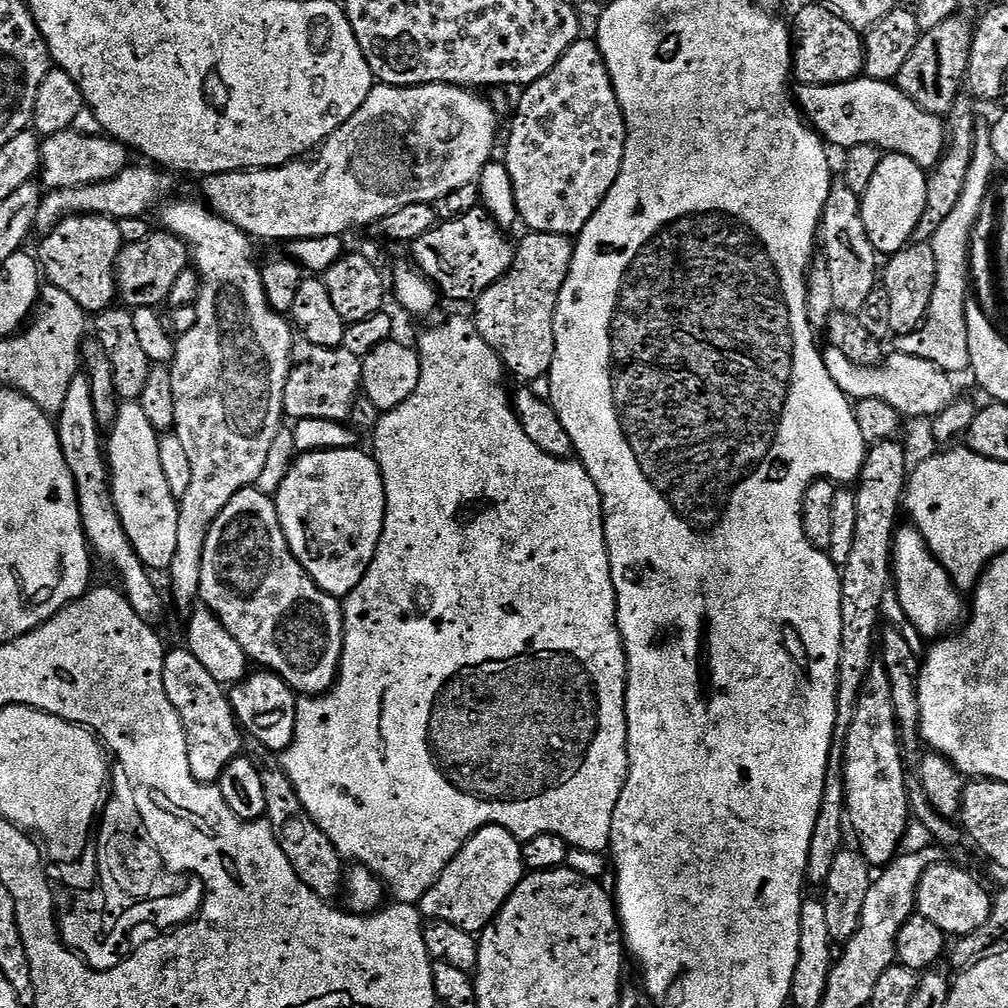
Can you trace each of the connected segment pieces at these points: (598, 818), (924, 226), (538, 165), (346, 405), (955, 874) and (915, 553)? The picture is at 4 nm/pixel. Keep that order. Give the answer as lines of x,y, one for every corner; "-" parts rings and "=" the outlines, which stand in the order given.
452,316
445,328
432,328
420,340
418,345
420,360
420,377
413,392
396,408
385,411
376,424
376,449
374,455
376,465
384,479
384,529
378,542
378,550
358,586
343,597
344,609
344,649
340,651
340,670
336,683
327,692
304,698
299,701
296,709
296,729
292,738
292,745
282,754
284,773
290,778
298,798
304,803
304,809
310,818
324,831
326,838
335,846
341,857
353,856
357,865
364,865
380,878
385,885
404,904
419,905
424,896
432,889
444,867
460,852
460,847
479,830
491,824
497,824
506,829
511,836
523,842
534,838
543,832
558,834
573,849
581,848
584,852
600,852
609,847
612,842
612,819
614,810
618,806
618,798
624,789
624,779
628,777
628,719
626,718
626,690
628,689
628,659
624,653
624,643
616,625
616,595
614,582
610,574
610,558
606,550
604,537
604,507
598,494
598,486
590,478
583,464
572,458
561,458
546,454
546,450
539,448
526,434
520,425
520,417
516,415
510,396
504,393
500,383
506,377
506,369
498,354
490,345
478,335
476,325
464,316
=
957,99
952,106
952,111
946,116
946,151
940,157
939,164
927,173
928,189
926,190
926,210
922,210
922,218
914,230
911,243
926,244
931,241
932,236
950,218
950,210
958,206
958,198
966,186
966,173
970,171
972,161
972,148
975,144
976,126
972,122
972,108
964,101
=
592,38
575,40
547,74
521,92
524,93
516,104
516,117
502,156
513,183
517,217
522,222
524,219
525,229
575,238
614,186
624,161
624,143
628,140
628,127
624,125
624,115
599,43
=
296,342
290,353
288,376
282,382
284,388
284,412
292,422
306,418
322,418
323,420
347,421
352,410
351,403
361,391
361,357
350,354
343,346
339,348
323,348
307,342
=
941,862
924,871
918,882
915,911
930,918
949,937
959,938
978,930
990,918
992,896
966,869
948,863
=
901,527
892,542
894,596
900,601
908,622
915,626
921,637
930,637
930,640
940,638
951,633
956,623
961,623
962,600
956,590
957,585
929,551
928,544
919,532
908,528

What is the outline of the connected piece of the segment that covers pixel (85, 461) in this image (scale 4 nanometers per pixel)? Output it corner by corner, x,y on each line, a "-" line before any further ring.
85,371
76,372
71,379
70,389
67,390
66,401
56,418
57,436
59,445
62,446
63,458
76,482
80,521
83,522
84,535
95,555
104,558
118,570
124,584
122,588
125,596
131,608
138,614
138,618
147,625
160,628
166,618
162,596
150,578
149,569
133,550
124,527
121,526
116,504
112,500
110,473
107,469
102,438
98,436
95,399
89,379
91,377

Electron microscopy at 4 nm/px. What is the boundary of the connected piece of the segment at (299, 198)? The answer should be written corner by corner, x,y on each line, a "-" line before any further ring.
380,84
362,102
360,109
338,130
334,130
315,149
313,160
293,158
281,168
258,168
242,172
218,172
215,176
203,177
204,196
207,207
222,220
228,220
236,228
241,228
250,238
260,240
301,240
302,238
322,238
323,236
343,237
347,228
360,228
363,224
383,221
386,214
411,204
435,205
438,198
451,192
467,189
480,175
481,170
493,159
492,147
496,144
496,112
475,91
454,84
418,84
410,88
393,88
391,84

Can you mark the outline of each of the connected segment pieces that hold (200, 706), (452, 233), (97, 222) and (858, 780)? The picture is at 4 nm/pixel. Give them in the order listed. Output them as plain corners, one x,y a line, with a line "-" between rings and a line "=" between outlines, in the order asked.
184,646
173,652
172,649
165,651
162,682
166,698
170,698
170,706
174,706
184,727
184,745
192,777
199,784
215,785
222,770
226,770
228,763
242,752
242,729
236,722
236,715
232,713
228,692
218,682
214,682
214,678
210,678
206,666
202,666
202,662
198,662
198,658
194,658
194,654
=
482,208
437,223
430,231
411,241
411,263
439,293
452,300
475,300
494,281
498,281
513,264
515,247
502,234
499,225
=
65,216
40,244
38,268
49,285
74,298
85,314
99,314
113,307
116,294
116,259
126,243
110,216
=
873,666
864,679
844,743
843,770
846,820
851,831
856,831
860,855
872,866
891,864
902,848
901,840
910,819
910,785
904,781
903,758
890,678
883,666

